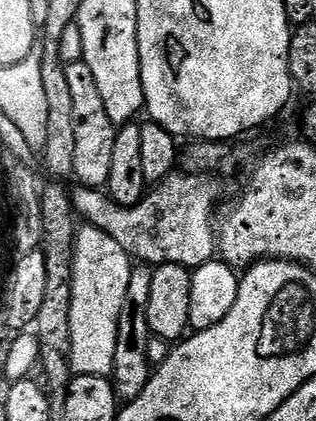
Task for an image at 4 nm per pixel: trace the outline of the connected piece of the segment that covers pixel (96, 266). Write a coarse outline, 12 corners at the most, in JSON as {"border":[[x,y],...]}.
{"border":[[108,232],[74,240],[74,374],[110,378],[132,269]]}

